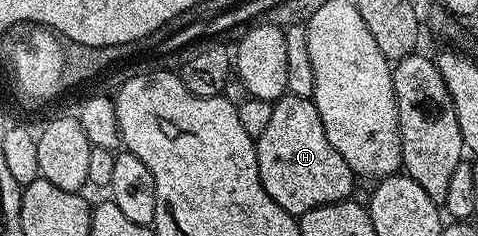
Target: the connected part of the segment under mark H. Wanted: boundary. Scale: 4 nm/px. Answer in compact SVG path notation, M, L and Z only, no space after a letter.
M285 93L275 100L268 128L254 142L262 185L290 214L299 217L318 205L337 203L353 194L354 173L342 161L342 153L330 145L326 129L322 129L322 117L318 117L311 99Z

